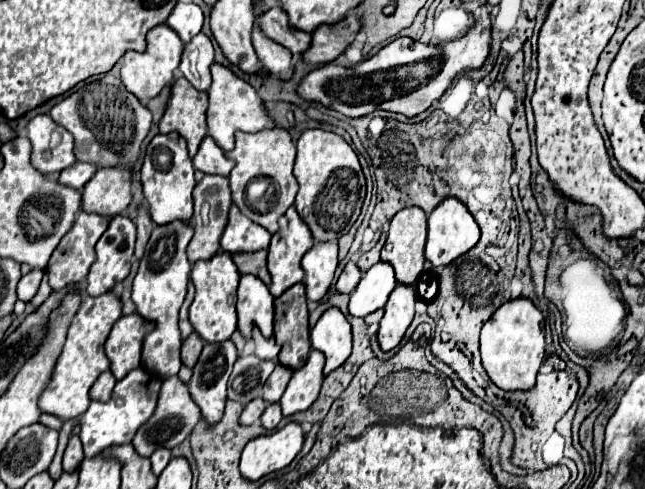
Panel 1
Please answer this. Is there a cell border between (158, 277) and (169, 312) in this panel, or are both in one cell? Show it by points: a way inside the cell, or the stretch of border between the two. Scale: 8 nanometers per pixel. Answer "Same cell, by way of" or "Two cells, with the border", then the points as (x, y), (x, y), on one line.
Same cell, by way of (168, 294)

